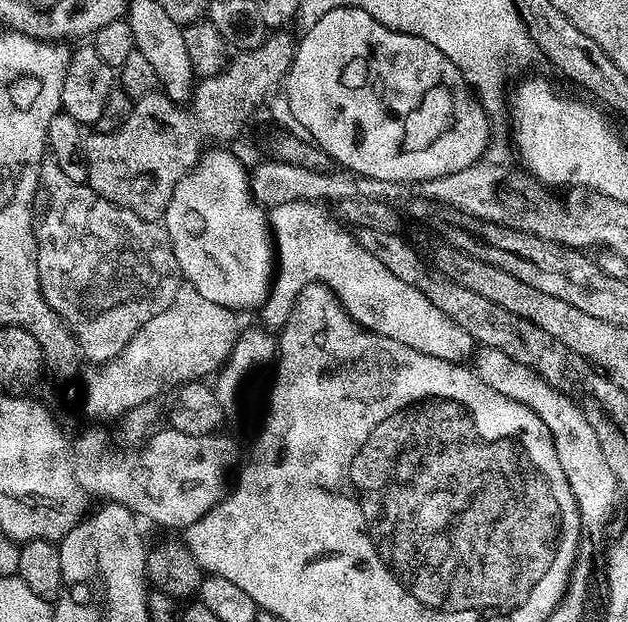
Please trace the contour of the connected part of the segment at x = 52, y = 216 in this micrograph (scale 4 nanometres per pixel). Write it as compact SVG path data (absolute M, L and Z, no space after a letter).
M50 155L45 156L40 164L40 185L36 188L34 202L34 228L42 295L70 327L83 358L93 366L102 366L123 351L144 324L170 306L182 284L170 235L160 221L142 219L134 215L134 211L98 195L91 185L74 183L74 179L69 179Z

